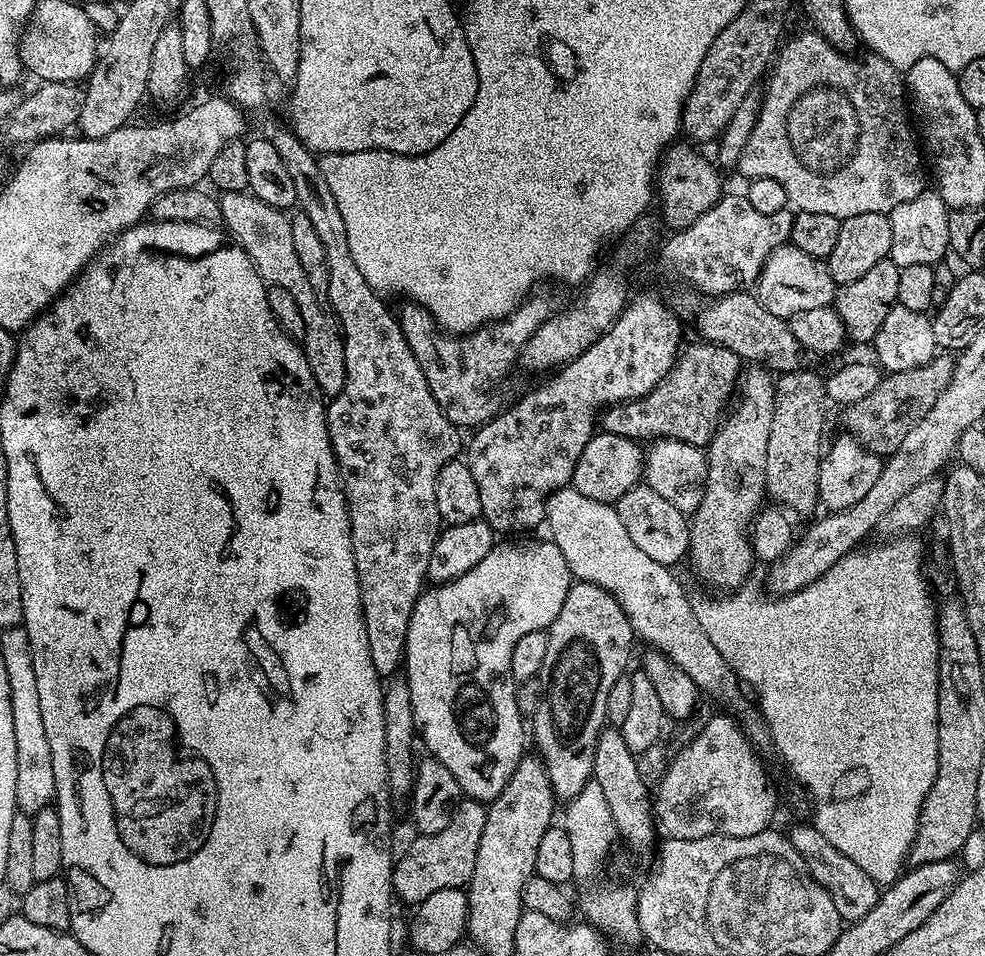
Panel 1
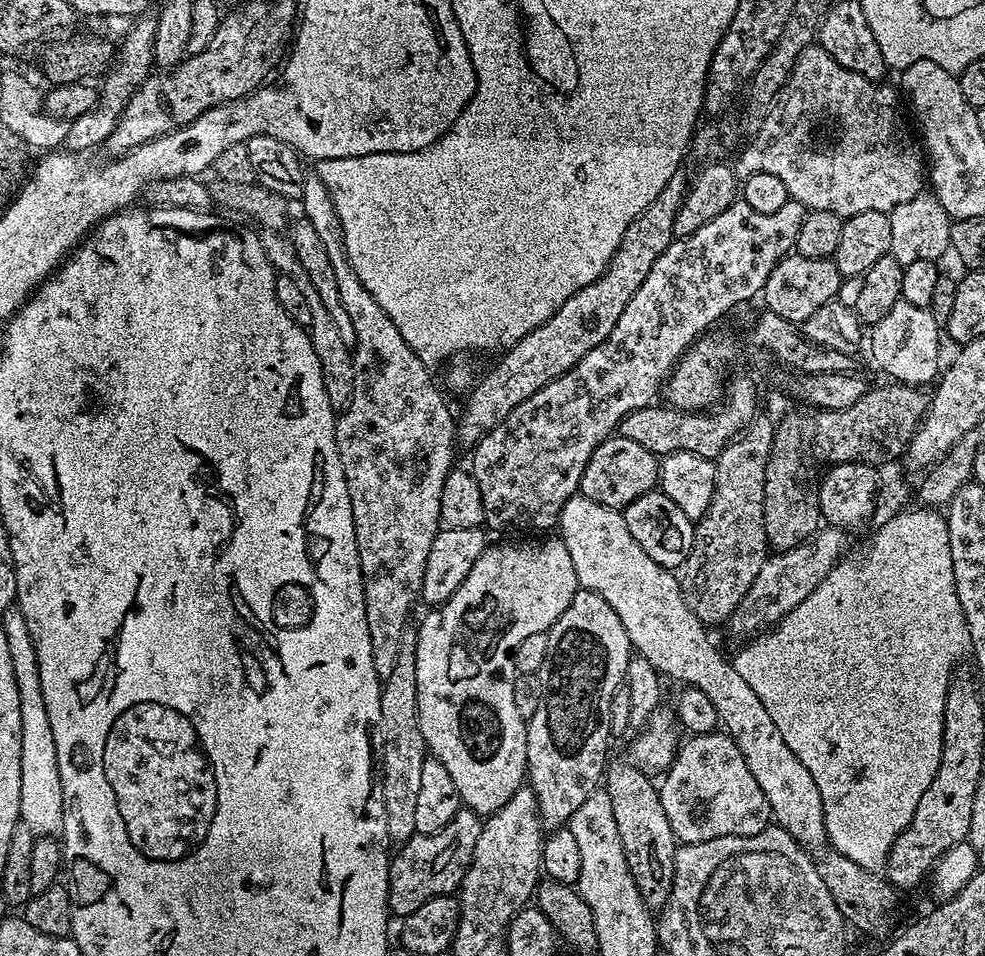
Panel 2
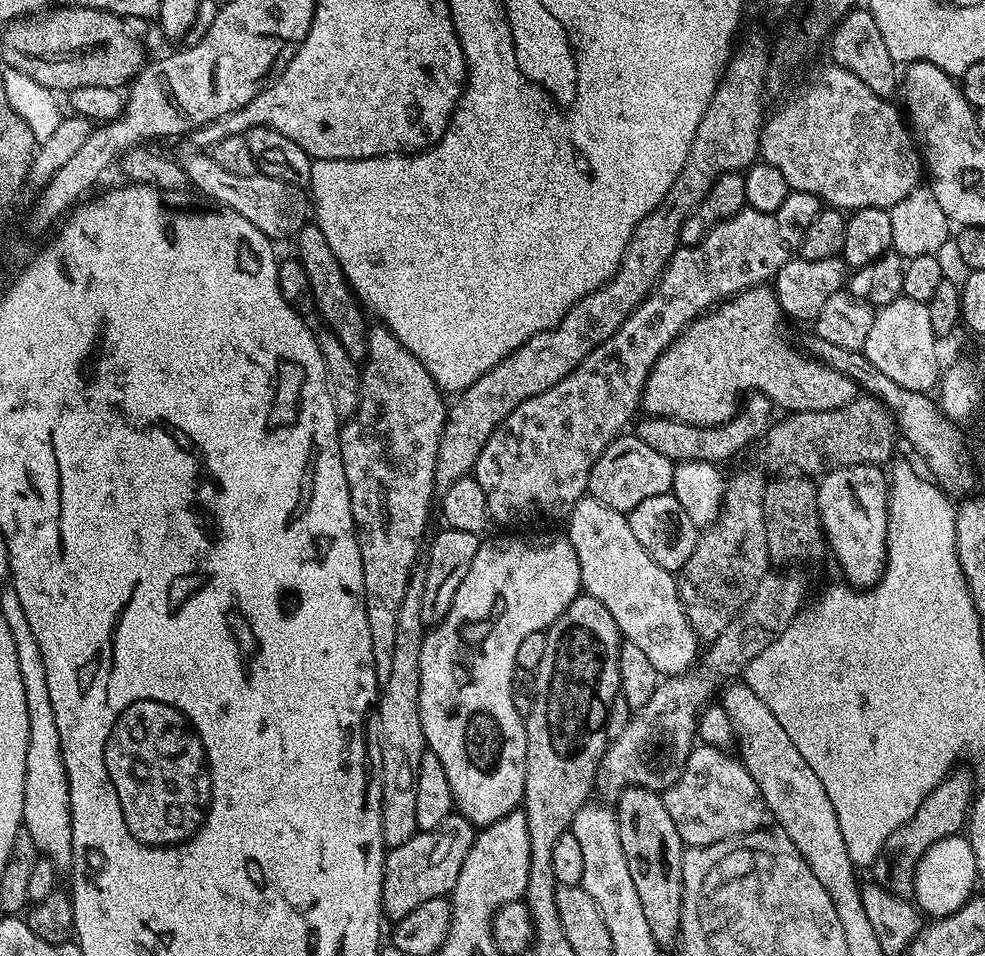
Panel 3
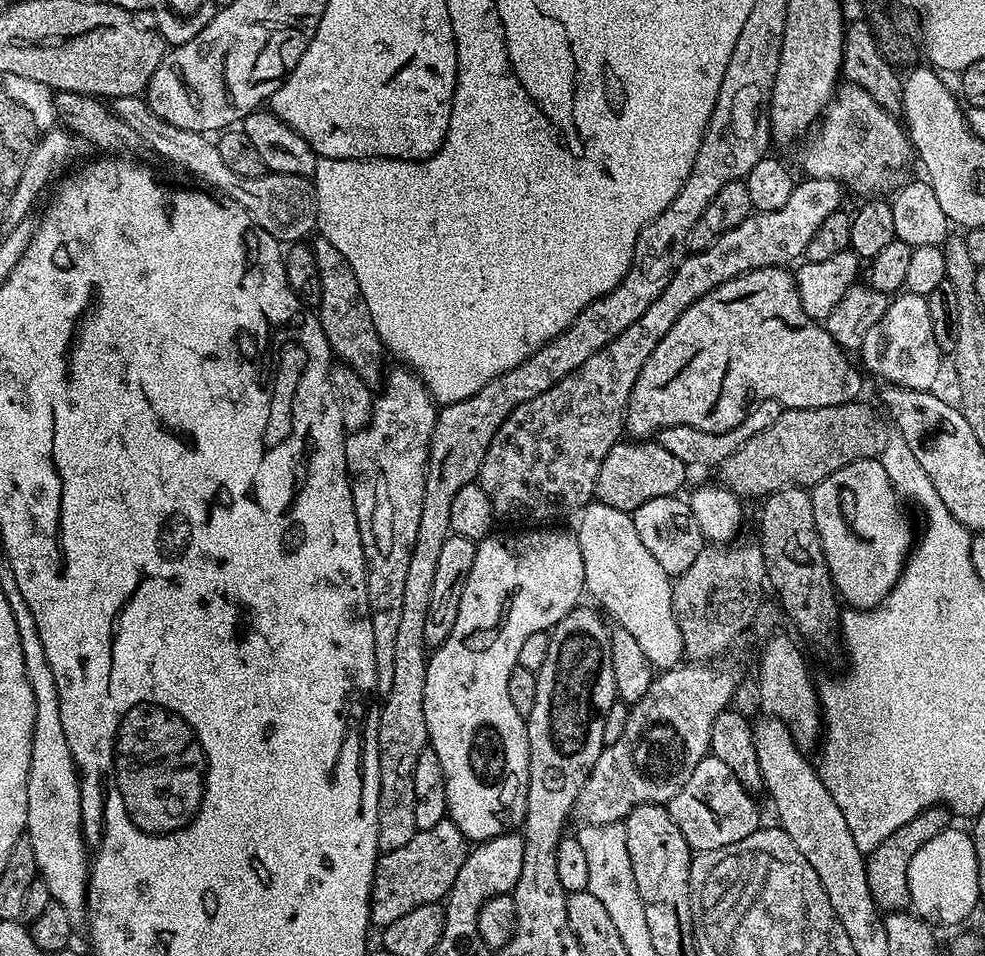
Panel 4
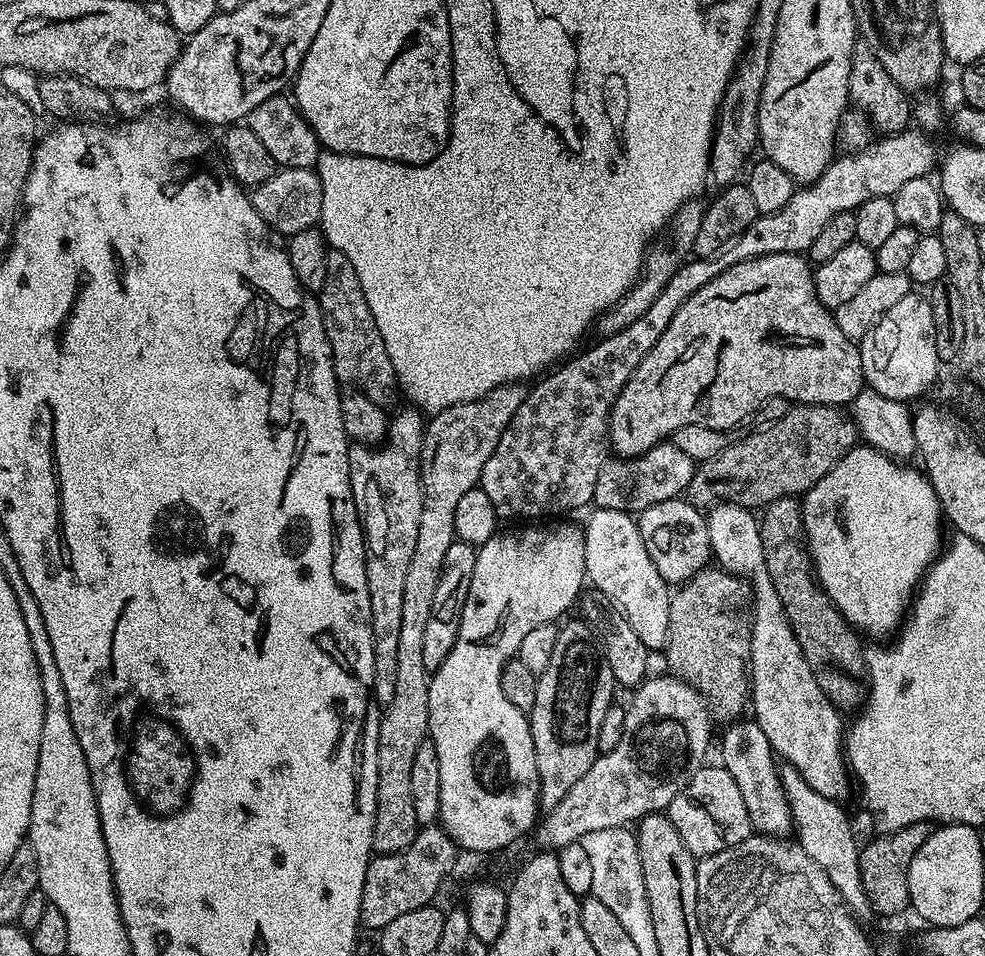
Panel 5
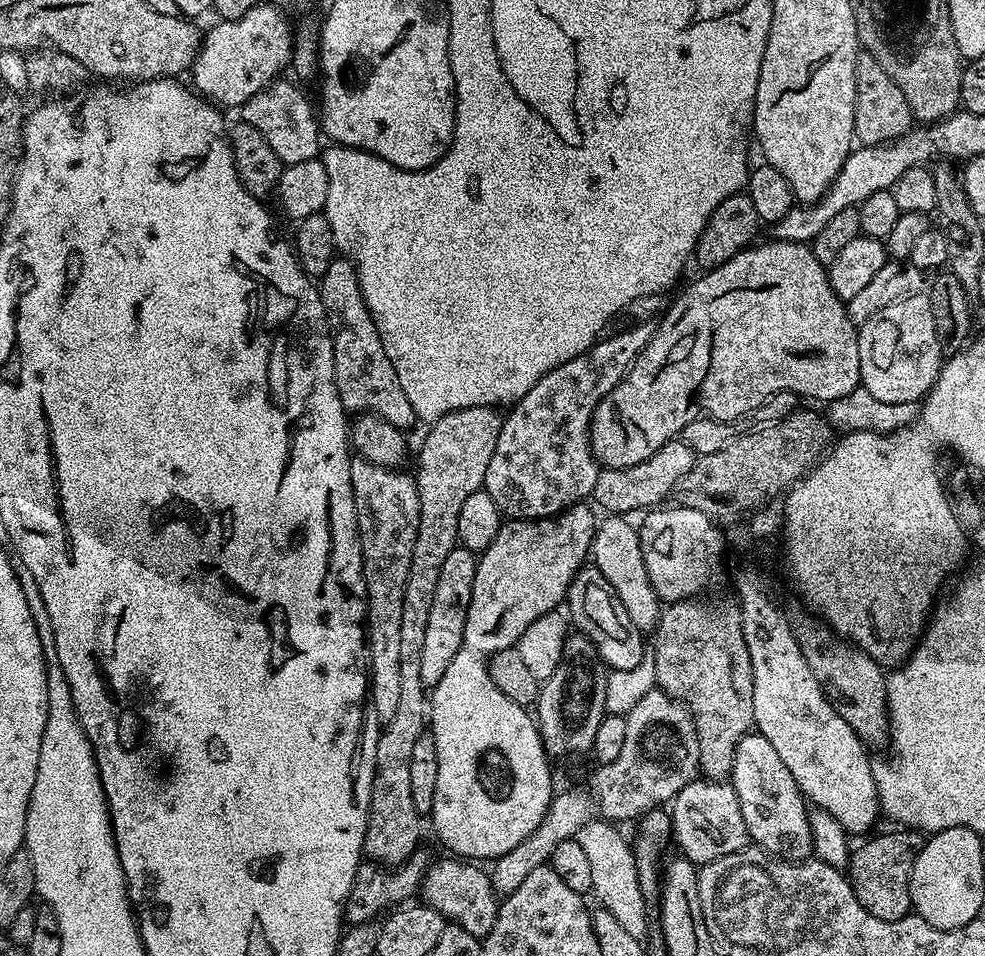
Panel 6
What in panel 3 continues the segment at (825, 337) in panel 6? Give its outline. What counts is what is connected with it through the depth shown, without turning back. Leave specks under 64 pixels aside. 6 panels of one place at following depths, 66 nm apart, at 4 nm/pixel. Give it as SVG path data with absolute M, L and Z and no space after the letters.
M772 286L748 288L705 312L654 362L646 378L643 411L694 426L718 426L754 392L770 397L785 413L838 410L856 399L858 389L846 374L788 345L784 320L786 313Z

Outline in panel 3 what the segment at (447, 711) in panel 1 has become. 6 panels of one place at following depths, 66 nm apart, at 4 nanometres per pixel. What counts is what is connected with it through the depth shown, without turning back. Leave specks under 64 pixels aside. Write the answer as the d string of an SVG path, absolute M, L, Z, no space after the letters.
M567 535L496 536L493 540L485 539L480 545L478 554L474 554L474 562L470 570L466 570L466 578L462 578L462 586L458 586L458 594L454 594L454 606L450 614L446 614L444 621L435 625L424 637L420 659L420 717L424 742L427 751L438 754L442 767L446 769L446 778L450 781L450 790L454 794L455 811L466 817L473 826L493 824L521 807L526 786L526 730L524 729L526 720L518 714L512 697L512 676L517 670L518 645L522 643L522 638L526 638L526 634L543 632L551 628L552 623L564 613L566 606L570 606L572 599L581 595L581 592L578 554L574 554L574 546L568 541Z

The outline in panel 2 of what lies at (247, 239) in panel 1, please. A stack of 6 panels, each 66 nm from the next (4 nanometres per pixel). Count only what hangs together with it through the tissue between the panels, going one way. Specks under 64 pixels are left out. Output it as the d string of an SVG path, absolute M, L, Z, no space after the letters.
M268 234L263 237L266 258L272 263L273 268L281 276L294 278L306 294L306 306L310 306L310 322L306 326L308 337L312 340L314 354L318 354L318 366L322 366L322 382L326 386L326 398L330 398L330 406L334 410L342 410L350 402L350 394L354 390L354 366L352 365L352 348L346 342L342 342L342 334L338 331L334 318L322 306L322 298L318 298L318 290L310 282L306 270L298 262L298 254L294 254L294 246L291 239L284 234Z

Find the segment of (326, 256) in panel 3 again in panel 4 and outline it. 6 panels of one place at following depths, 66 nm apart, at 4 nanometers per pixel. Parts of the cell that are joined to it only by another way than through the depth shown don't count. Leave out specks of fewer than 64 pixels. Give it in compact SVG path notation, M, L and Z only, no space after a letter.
M316 238L311 241L311 245L314 258L318 262L318 278L322 282L318 315L333 357L350 370L354 370L354 374L358 374L362 382L369 386L379 385L386 375L386 349L382 338L378 338L378 330L374 330L374 318L370 318L370 310L366 310L366 298L362 298L358 278L354 278L350 262L342 258L341 252L329 240Z

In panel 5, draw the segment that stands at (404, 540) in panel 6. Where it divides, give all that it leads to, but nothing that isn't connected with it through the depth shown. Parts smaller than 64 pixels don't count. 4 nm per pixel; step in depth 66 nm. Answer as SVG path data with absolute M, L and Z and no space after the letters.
M407 406L397 416L393 415L388 421L388 435L379 446L353 443L348 450L350 462L350 482L352 483L352 497L356 503L356 513L360 516L360 527L364 530L364 561L366 562L366 582L370 590L370 614L372 615L372 641L374 642L374 682L372 683L371 695L377 705L383 706L394 698L394 686L398 675L398 637L402 626L402 597L404 596L406 583L406 569L410 567L410 558L414 555L414 542L418 542L418 518L422 518L422 482L420 481L420 451L424 441L426 427L425 413L415 406Z

